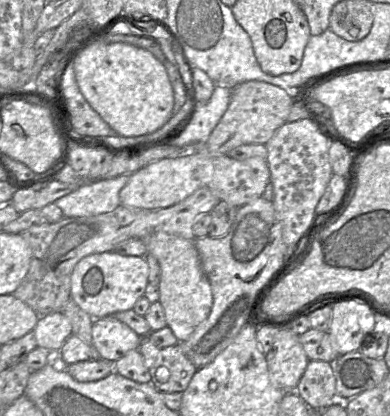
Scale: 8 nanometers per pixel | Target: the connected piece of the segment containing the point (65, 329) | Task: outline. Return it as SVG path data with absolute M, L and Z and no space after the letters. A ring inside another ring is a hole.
M54 312L40 316L33 331L38 347L55 352L72 335L72 324L62 312Z

